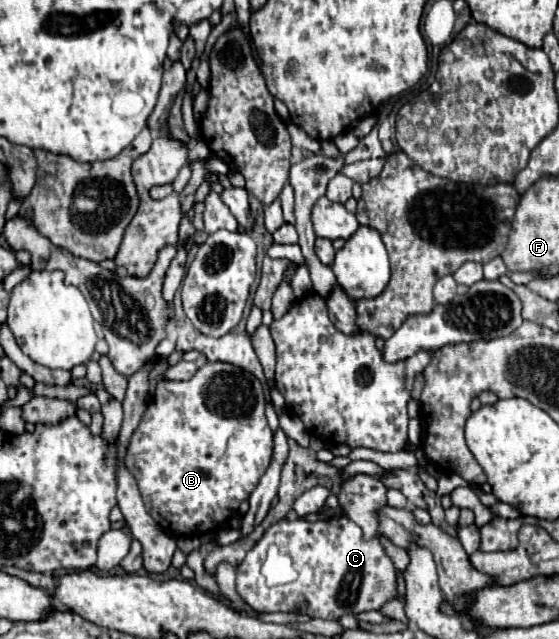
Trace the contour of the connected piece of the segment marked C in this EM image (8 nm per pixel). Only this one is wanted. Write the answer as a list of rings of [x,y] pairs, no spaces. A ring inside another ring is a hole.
[[[287,516],[271,524],[261,540],[237,566],[237,592],[241,600],[257,612],[293,612],[309,618],[339,620],[345,614],[381,610],[397,598],[397,568],[387,556],[379,536],[363,538],[361,526],[351,518],[327,518],[309,522],[301,516]]]

